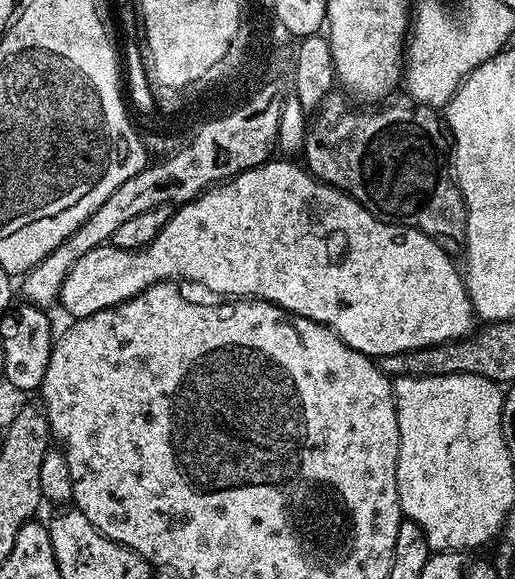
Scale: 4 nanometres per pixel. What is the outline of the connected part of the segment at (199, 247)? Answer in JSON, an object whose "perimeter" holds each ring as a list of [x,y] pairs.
{"perimeter":[[[269,159],[258,167],[242,171],[237,177],[230,177],[223,183],[217,183],[205,189],[199,197],[179,206],[173,212],[171,219],[164,224],[162,231],[158,231],[156,238],[145,249],[119,249],[117,245],[105,243],[94,247],[94,251],[86,251],[86,255],[82,255],[78,259],[78,263],[74,263],[74,267],[70,267],[70,271],[62,283],[59,308],[64,308],[69,313],[69,318],[72,319],[89,317],[106,307],[114,307],[118,303],[129,301],[131,297],[136,297],[160,281],[169,283],[193,281],[194,284],[201,285],[202,288],[209,289],[212,293],[221,293],[224,296],[221,298],[224,299],[269,301],[272,305],[277,305],[279,309],[285,309],[294,317],[305,317],[311,321],[322,323],[327,329],[332,329],[337,333],[347,345],[354,347],[354,351],[362,351],[367,357],[373,359],[384,355],[394,355],[395,352],[410,352],[418,348],[430,348],[433,345],[458,341],[467,338],[473,332],[474,314],[472,301],[468,297],[468,289],[464,286],[464,279],[457,262],[455,265],[448,258],[448,253],[444,250],[447,248],[441,242],[435,241],[433,237],[427,237],[425,233],[413,229],[411,225],[393,223],[376,217],[370,211],[366,211],[366,207],[359,205],[349,193],[344,193],[341,189],[336,189],[332,185],[327,185],[325,181],[318,180],[308,172],[303,164],[295,165],[295,160],[276,160]]]}

